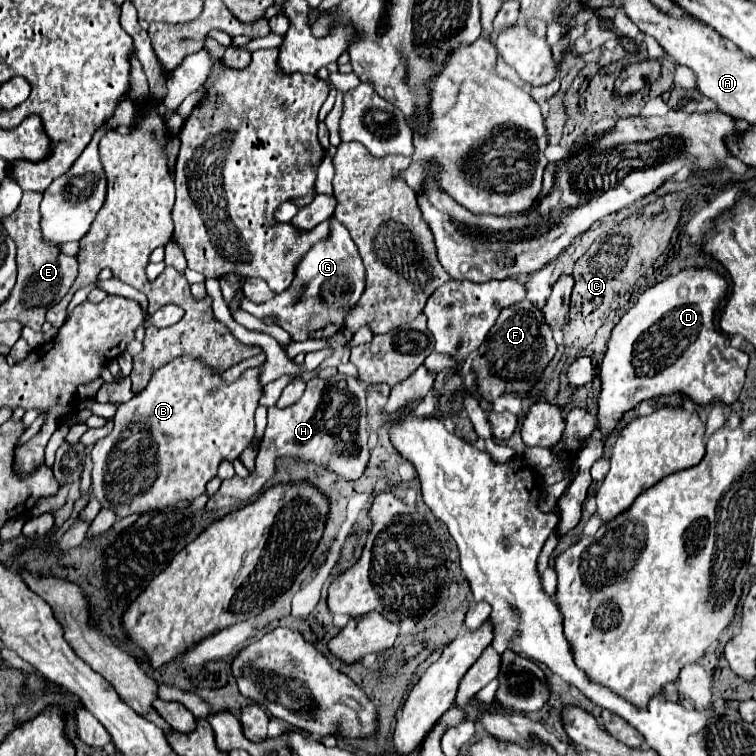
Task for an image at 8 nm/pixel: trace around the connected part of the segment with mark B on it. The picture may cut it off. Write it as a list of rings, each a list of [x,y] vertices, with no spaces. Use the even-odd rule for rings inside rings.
[[[178,356],[158,368],[140,394],[118,406],[114,430],[92,448],[92,494],[102,508],[114,510],[116,516],[124,518],[134,512],[164,508],[186,498],[194,500],[204,494],[208,480],[216,476],[218,464],[224,458],[238,458],[254,440],[254,410],[262,394],[260,374],[260,366],[248,368],[236,382],[228,384],[222,380],[220,372],[214,372],[204,362],[190,356]],[[148,440],[152,440],[154,446],[148,446]]]

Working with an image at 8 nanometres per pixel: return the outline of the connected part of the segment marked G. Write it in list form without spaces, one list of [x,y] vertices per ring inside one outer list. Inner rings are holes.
[[[336,218],[330,220],[330,234],[326,240],[316,242],[306,256],[302,258],[300,266],[296,268],[294,284],[274,296],[266,304],[255,304],[242,296],[240,308],[257,318],[276,318],[276,324],[286,330],[292,342],[302,340],[320,340],[334,336],[344,326],[346,312],[360,300],[364,292],[364,266],[358,254],[356,244],[352,242],[344,224]],[[302,296],[298,302],[296,298]]]

